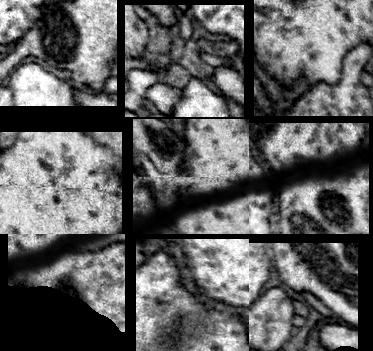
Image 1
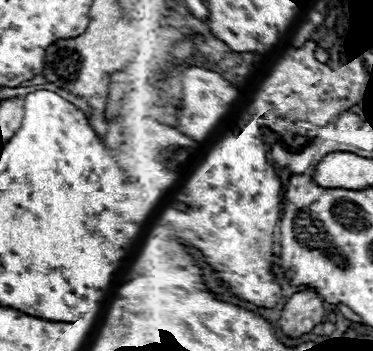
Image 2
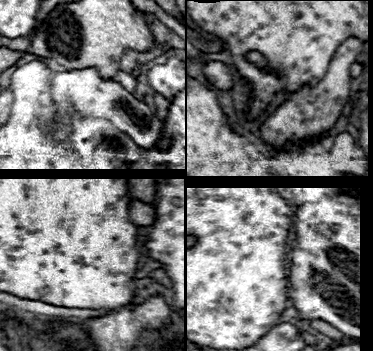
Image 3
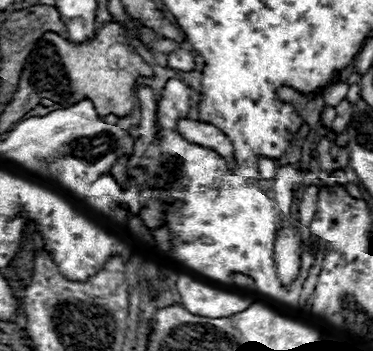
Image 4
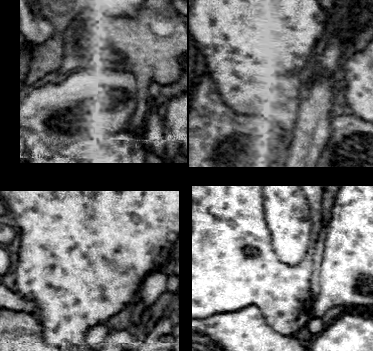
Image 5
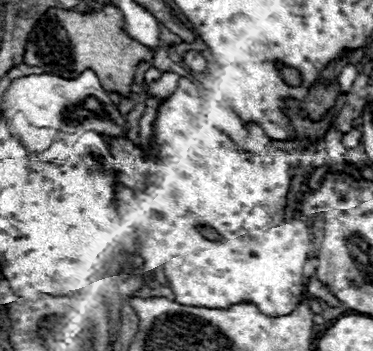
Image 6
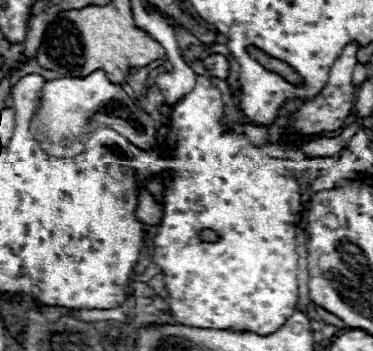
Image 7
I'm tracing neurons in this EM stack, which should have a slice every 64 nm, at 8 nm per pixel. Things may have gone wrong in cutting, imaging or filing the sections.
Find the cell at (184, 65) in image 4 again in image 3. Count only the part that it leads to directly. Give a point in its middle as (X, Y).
(218, 74)

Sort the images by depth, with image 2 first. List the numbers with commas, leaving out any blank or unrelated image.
2, 1, 3, 7, 6, 4, 5

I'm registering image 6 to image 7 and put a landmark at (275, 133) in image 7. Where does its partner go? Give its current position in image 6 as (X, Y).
(265, 126)

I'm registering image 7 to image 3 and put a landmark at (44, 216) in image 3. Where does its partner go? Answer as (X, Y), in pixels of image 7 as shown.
(43, 207)

